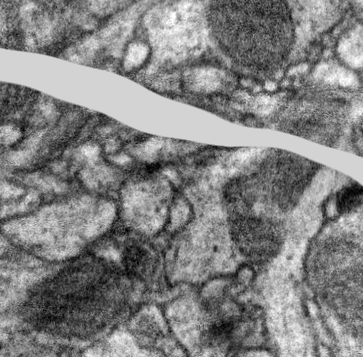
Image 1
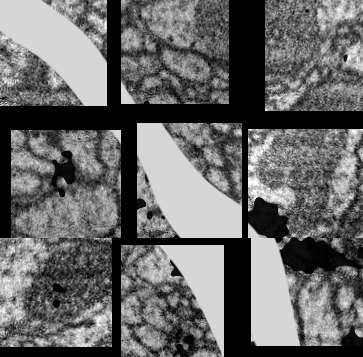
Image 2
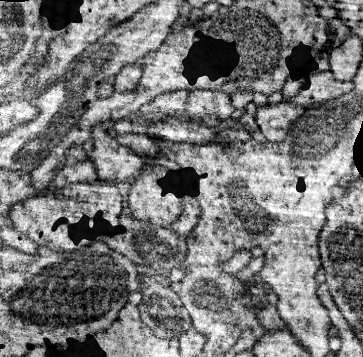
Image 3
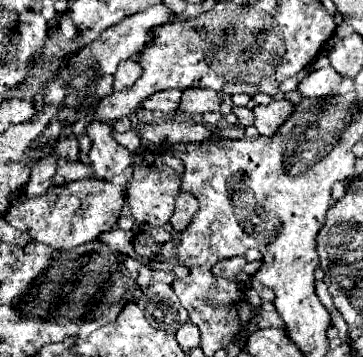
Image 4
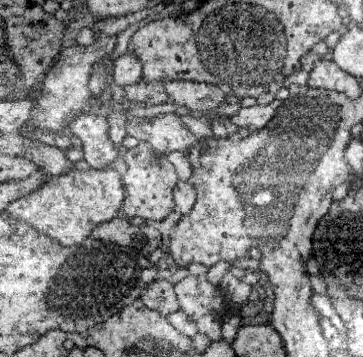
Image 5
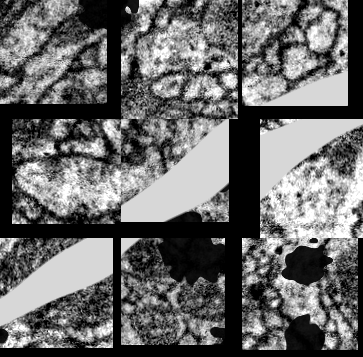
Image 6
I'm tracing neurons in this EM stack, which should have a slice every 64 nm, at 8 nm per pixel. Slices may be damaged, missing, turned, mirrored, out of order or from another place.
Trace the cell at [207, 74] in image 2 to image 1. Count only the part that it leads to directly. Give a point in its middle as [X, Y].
[198, 78]

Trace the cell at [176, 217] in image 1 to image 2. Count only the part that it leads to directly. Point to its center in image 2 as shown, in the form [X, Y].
[218, 179]

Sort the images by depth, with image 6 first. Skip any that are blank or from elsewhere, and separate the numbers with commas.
6, 3, 4, 1, 5, 2

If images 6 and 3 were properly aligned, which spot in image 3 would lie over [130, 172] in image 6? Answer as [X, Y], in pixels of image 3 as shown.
[149, 200]

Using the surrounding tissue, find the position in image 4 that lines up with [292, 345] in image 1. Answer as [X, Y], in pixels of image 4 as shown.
[301, 325]

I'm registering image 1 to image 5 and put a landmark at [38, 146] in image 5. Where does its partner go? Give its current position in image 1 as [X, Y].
[28, 169]

